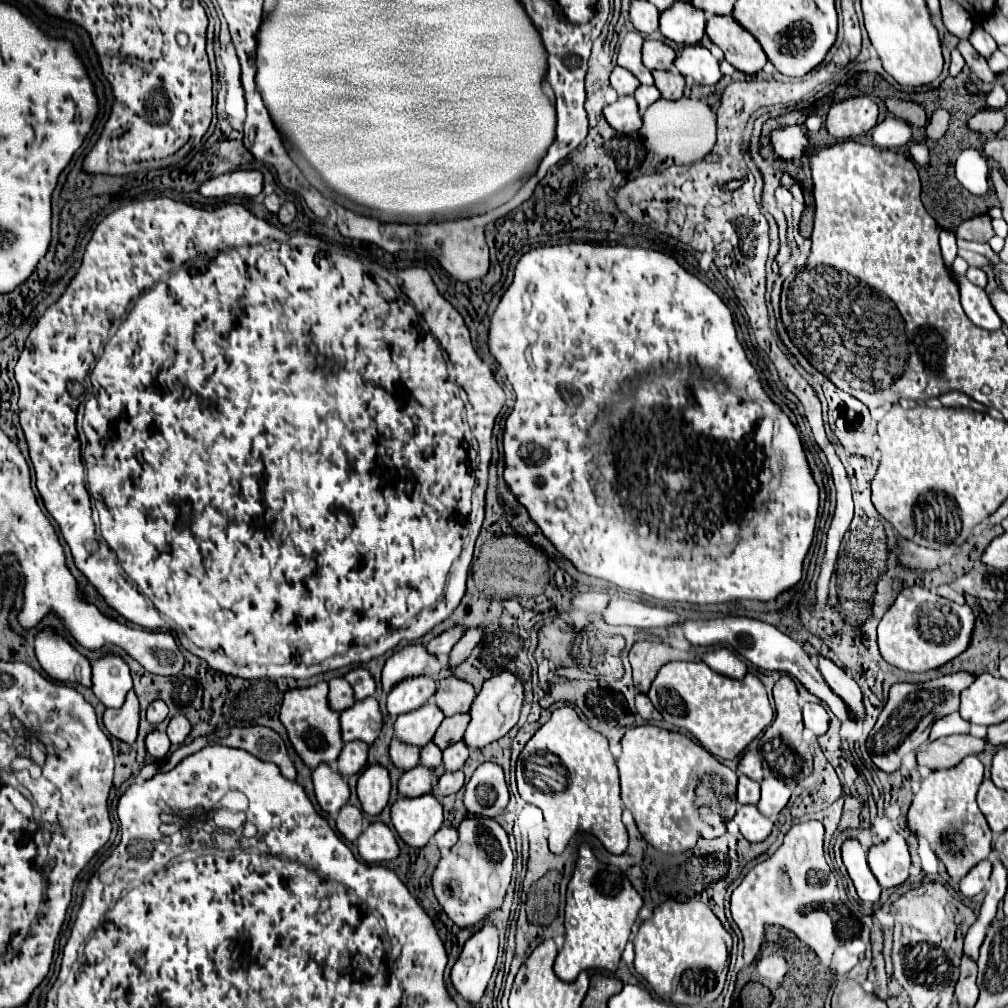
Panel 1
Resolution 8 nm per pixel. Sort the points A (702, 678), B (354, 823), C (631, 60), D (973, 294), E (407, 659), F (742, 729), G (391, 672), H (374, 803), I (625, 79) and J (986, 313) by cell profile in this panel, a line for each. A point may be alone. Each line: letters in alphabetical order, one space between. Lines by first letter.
A F
B
C
D J
E G
H
I

